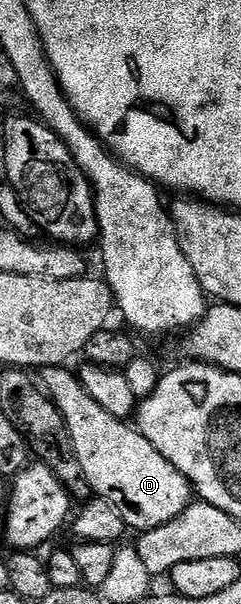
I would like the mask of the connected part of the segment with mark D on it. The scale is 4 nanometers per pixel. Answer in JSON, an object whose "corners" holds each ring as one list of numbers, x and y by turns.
{"corners":[[47,367,41,370,40,381,56,403,60,415,64,415,72,435,74,454,76,459,80,459,82,474,91,490,101,500,112,503,112,507,120,511,131,530,156,529,179,517,192,504,190,482,184,475,180,475,180,471,176,471,176,467,172,467,168,459,164,459,164,455,160,455,160,451,156,451,156,447,152,447,152,443,148,443,148,439,144,439,144,435,133,424,116,419,116,415,108,415,108,411,104,411,104,407,100,407,100,403,96,403,88,391,84,391,81,380,75,374,73,377,68,370,66,367]]}

